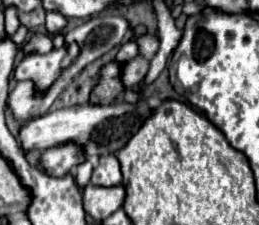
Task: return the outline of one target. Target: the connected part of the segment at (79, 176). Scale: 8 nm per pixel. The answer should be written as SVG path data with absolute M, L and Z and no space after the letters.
M90 161L78 165L78 169L76 169L76 183L78 183L78 187L86 187L90 183L90 175L92 175L92 163Z

